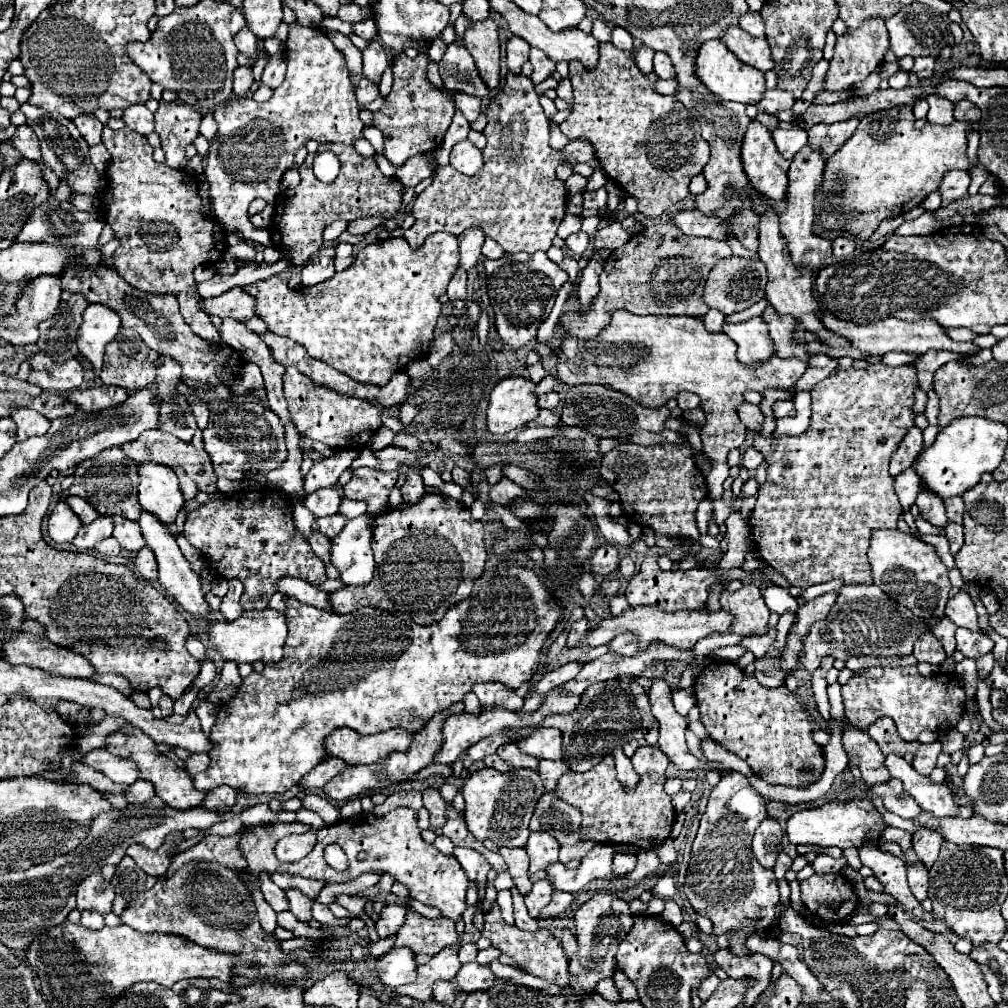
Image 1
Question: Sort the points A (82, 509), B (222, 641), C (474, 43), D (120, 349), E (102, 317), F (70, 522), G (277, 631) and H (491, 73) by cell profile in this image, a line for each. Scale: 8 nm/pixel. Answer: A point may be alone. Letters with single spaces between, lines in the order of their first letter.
A
B G
C H
D
E
F

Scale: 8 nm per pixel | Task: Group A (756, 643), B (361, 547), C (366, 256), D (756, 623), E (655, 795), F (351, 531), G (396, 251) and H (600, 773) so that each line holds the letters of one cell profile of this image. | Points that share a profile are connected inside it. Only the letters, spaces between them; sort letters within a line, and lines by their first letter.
A
B F
C G
D
E H

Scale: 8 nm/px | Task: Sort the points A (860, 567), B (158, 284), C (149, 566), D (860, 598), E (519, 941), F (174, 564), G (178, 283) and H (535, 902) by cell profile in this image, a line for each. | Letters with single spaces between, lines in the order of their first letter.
A
B G
C
D
E
F
H

